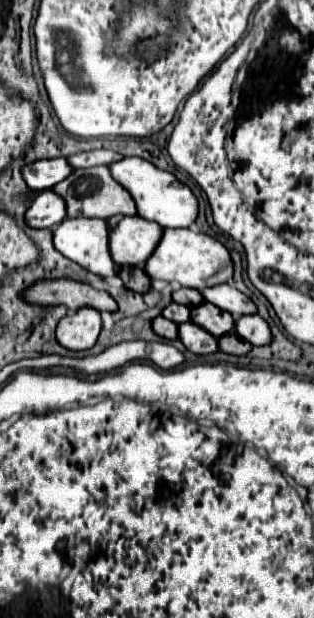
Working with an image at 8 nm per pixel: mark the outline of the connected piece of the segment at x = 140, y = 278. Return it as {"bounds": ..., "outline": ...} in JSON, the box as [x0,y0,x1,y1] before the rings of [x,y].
{"bounds":[118,268,150,292],"outline":[[[118,268],[118,276],[122,278],[128,290],[134,290],[134,292],[150,290],[150,278],[142,268]]]}

